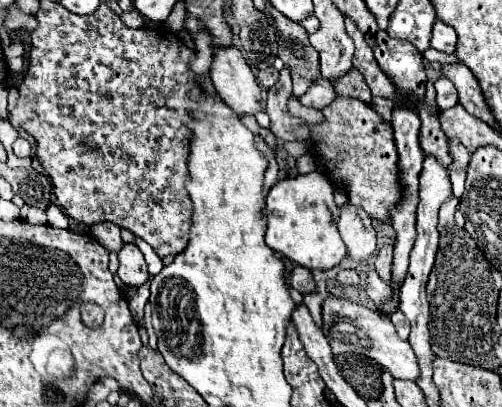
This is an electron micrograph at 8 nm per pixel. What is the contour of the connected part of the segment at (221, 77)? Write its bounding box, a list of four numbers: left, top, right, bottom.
[210,46,260,114]

